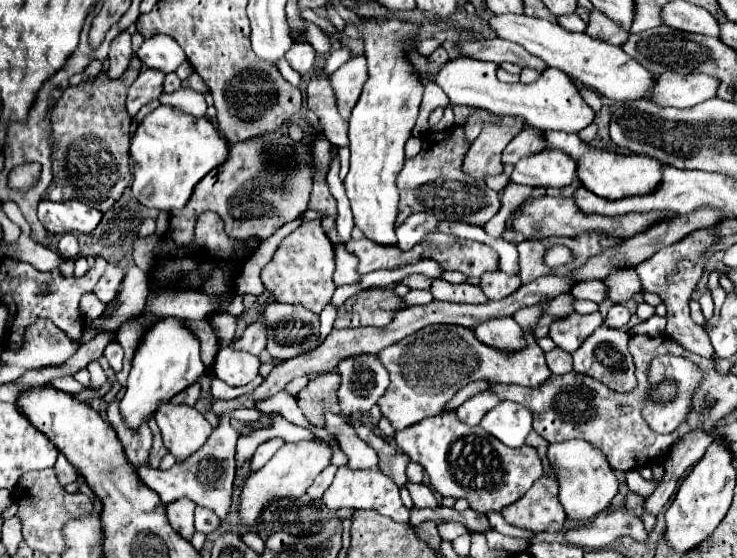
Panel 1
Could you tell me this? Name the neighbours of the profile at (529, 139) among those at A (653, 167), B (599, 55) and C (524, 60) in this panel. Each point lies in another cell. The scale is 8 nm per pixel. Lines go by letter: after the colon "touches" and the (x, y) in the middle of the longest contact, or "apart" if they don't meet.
A: touches (545, 140)
B: apart
C: apart

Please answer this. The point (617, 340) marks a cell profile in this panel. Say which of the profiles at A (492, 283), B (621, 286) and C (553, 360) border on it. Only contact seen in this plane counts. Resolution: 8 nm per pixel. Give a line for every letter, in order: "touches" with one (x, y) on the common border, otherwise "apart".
A: apart
B: apart
C: touches (572, 362)

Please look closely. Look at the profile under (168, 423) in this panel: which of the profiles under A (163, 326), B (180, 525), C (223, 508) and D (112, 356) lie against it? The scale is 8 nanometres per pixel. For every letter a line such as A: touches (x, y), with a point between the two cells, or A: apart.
A: touches (159, 406)
B: apart
C: touches (198, 449)
D: apart

